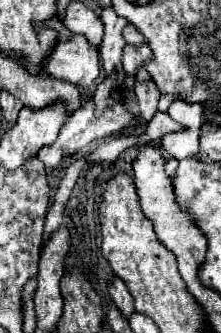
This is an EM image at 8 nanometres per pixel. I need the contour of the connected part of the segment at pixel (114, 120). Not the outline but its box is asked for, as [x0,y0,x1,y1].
[38,96,138,168]

